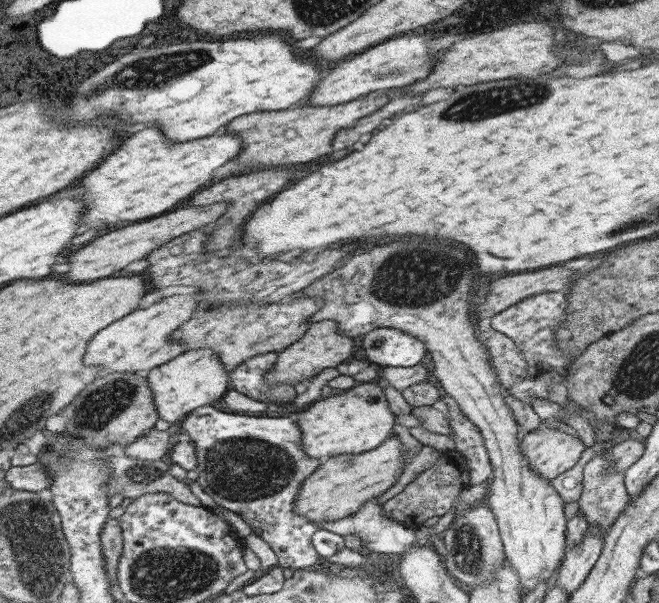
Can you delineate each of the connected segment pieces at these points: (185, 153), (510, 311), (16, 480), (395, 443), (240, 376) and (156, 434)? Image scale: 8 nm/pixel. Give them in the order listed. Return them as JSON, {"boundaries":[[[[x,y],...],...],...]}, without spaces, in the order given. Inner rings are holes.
{"boundaries":[[[[156,128],[132,134],[71,186],[82,188],[76,194],[76,199],[86,202],[82,224],[114,224],[120,220],[134,223],[134,220],[144,221],[183,206],[196,190],[210,184],[216,168],[233,160],[241,149],[241,138],[233,132],[218,132],[188,142],[171,142],[166,138]]],[[[564,292],[528,294],[520,302],[491,317],[492,329],[510,338],[527,360],[527,374],[508,390],[522,402],[530,403],[532,396],[548,399],[548,383],[565,384],[567,381],[569,368],[575,357],[561,352],[556,343],[556,330],[560,328],[559,324],[564,320],[567,306],[568,301]]],[[[34,463],[28,466],[11,465],[4,480],[10,484],[14,490],[28,490],[30,492],[43,492],[48,494],[50,488],[50,478],[42,463]]],[[[395,433],[374,450],[332,456],[302,482],[293,511],[318,525],[353,515],[368,499],[380,496],[398,482],[404,471],[401,459],[402,449]]],[[[267,352],[249,358],[233,370],[230,376],[232,389],[258,400],[258,402],[292,403],[298,394],[305,390],[313,380],[305,380],[301,384],[277,384],[271,386],[265,382],[265,374],[275,365],[279,352]]],[[[159,418],[154,428],[144,436],[138,437],[133,443],[122,448],[120,452],[138,460],[156,461],[165,459],[168,452],[172,450],[172,444],[175,440],[166,431],[169,427],[168,422]]]]}

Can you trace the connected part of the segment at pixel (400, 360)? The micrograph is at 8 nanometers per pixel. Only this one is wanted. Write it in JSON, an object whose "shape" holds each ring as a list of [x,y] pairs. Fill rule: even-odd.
{"shape":[[[376,329],[368,332],[362,338],[360,348],[365,358],[379,368],[416,365],[427,352],[424,343],[395,329]]]}

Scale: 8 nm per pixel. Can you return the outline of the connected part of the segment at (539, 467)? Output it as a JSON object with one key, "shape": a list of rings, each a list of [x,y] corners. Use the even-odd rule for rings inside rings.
{"shape":[[[545,425],[525,434],[519,447],[534,473],[550,482],[570,470],[586,449],[576,435]]]}

